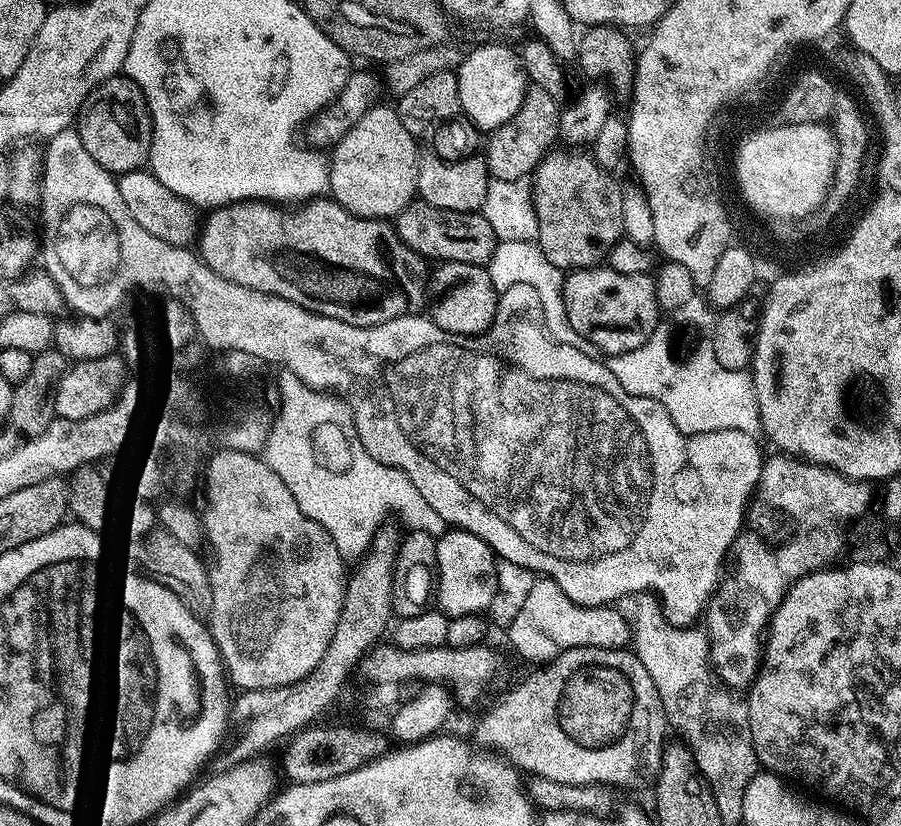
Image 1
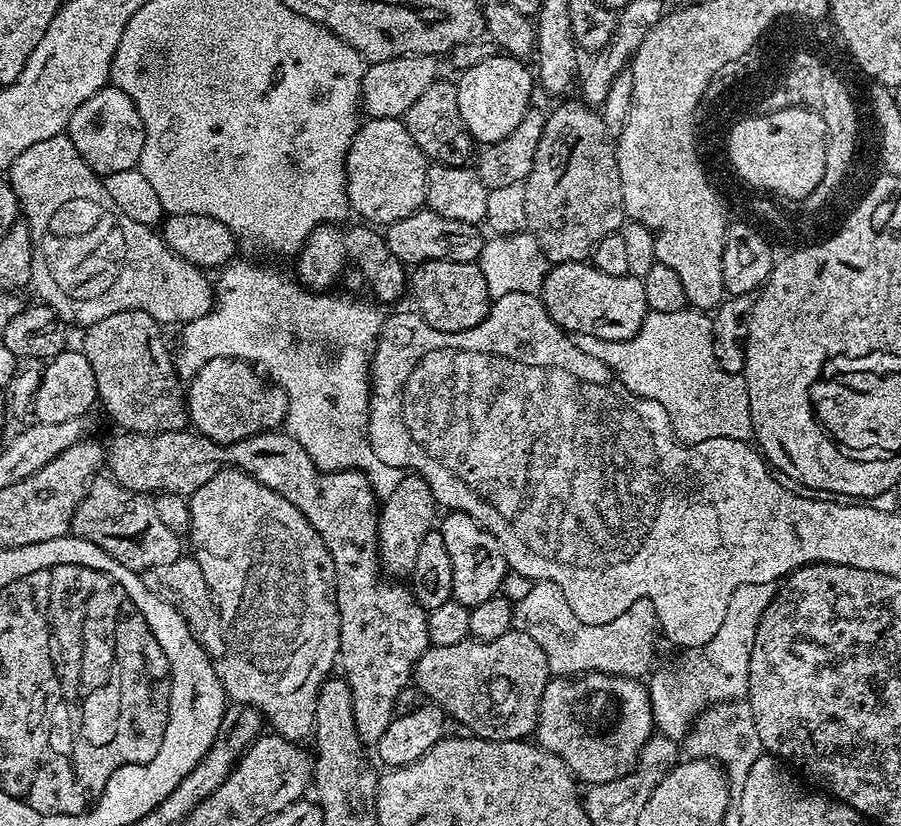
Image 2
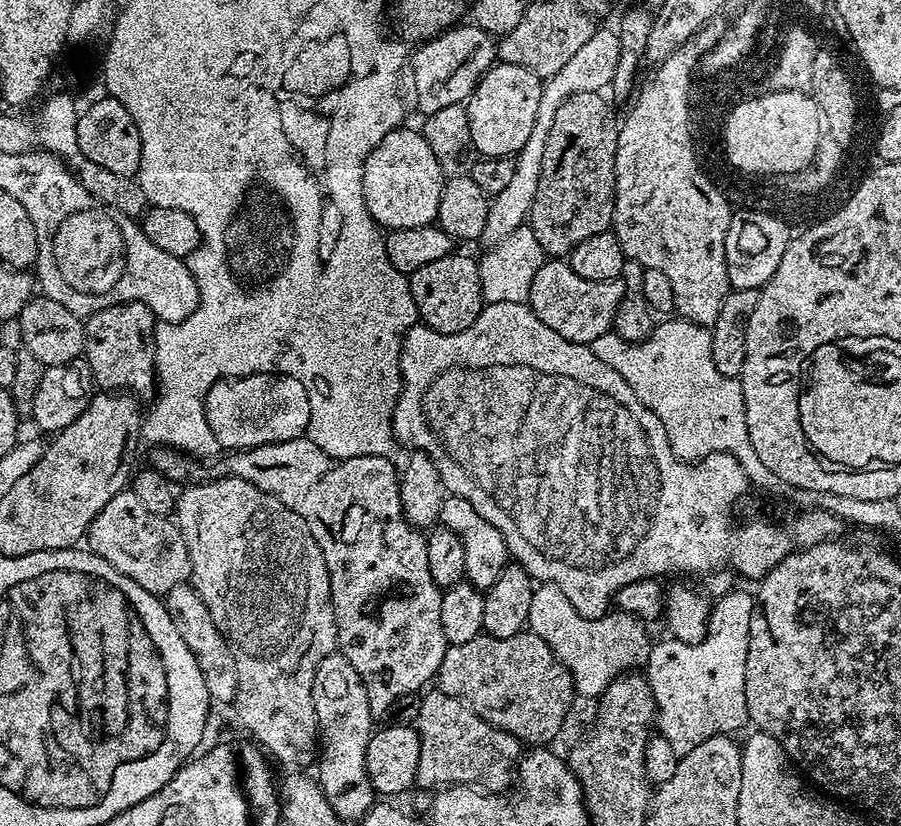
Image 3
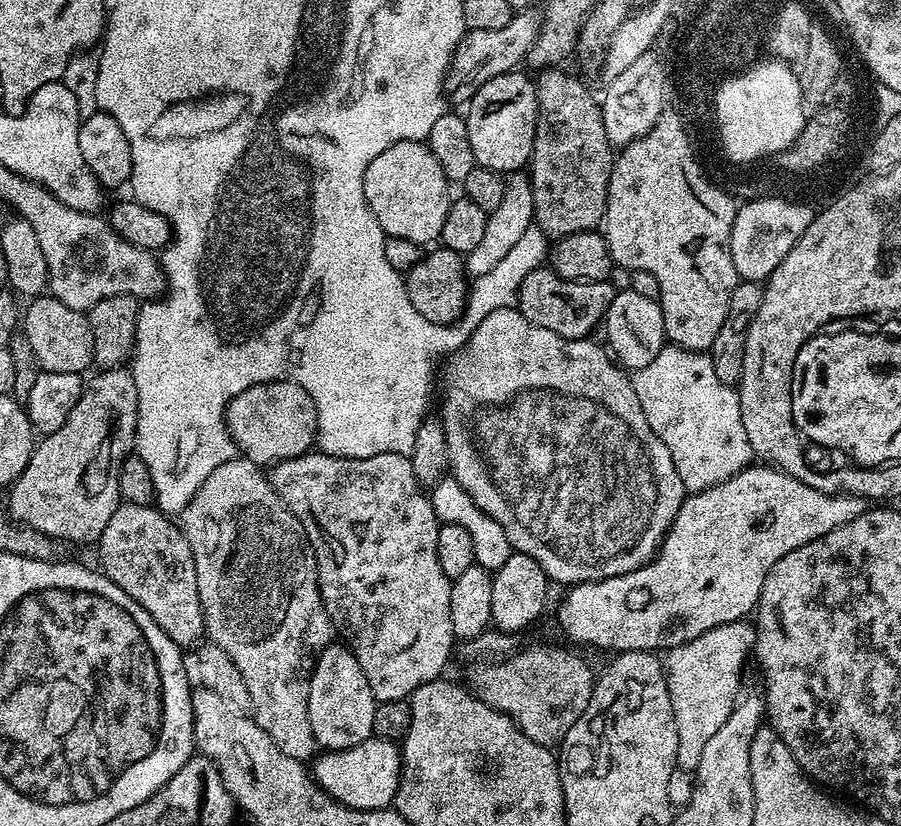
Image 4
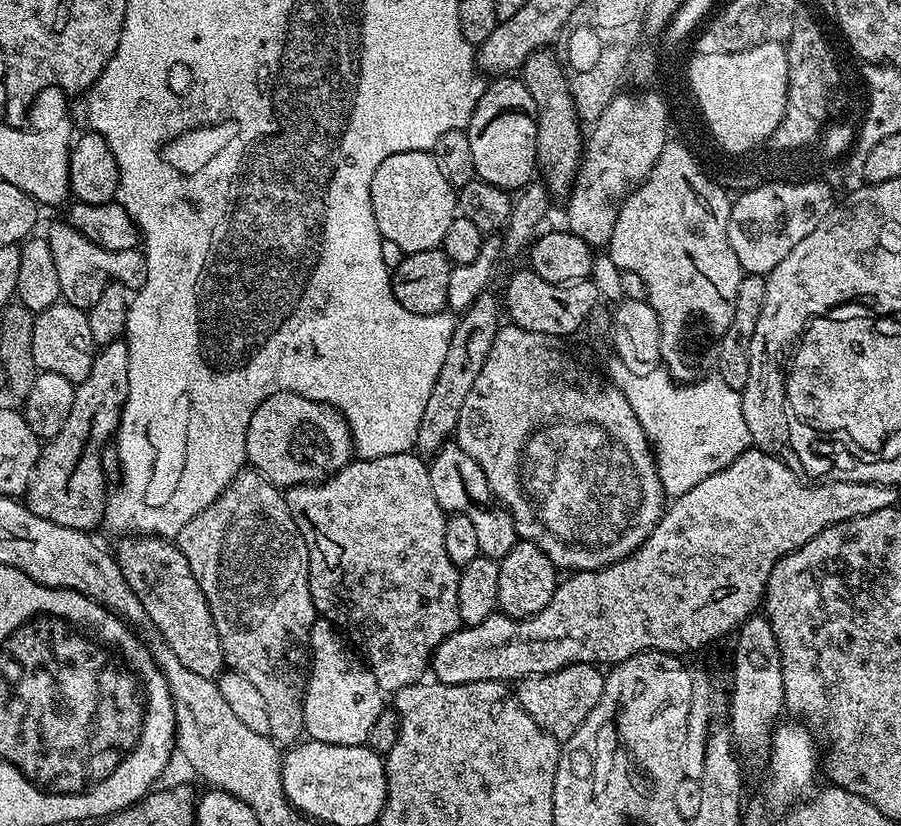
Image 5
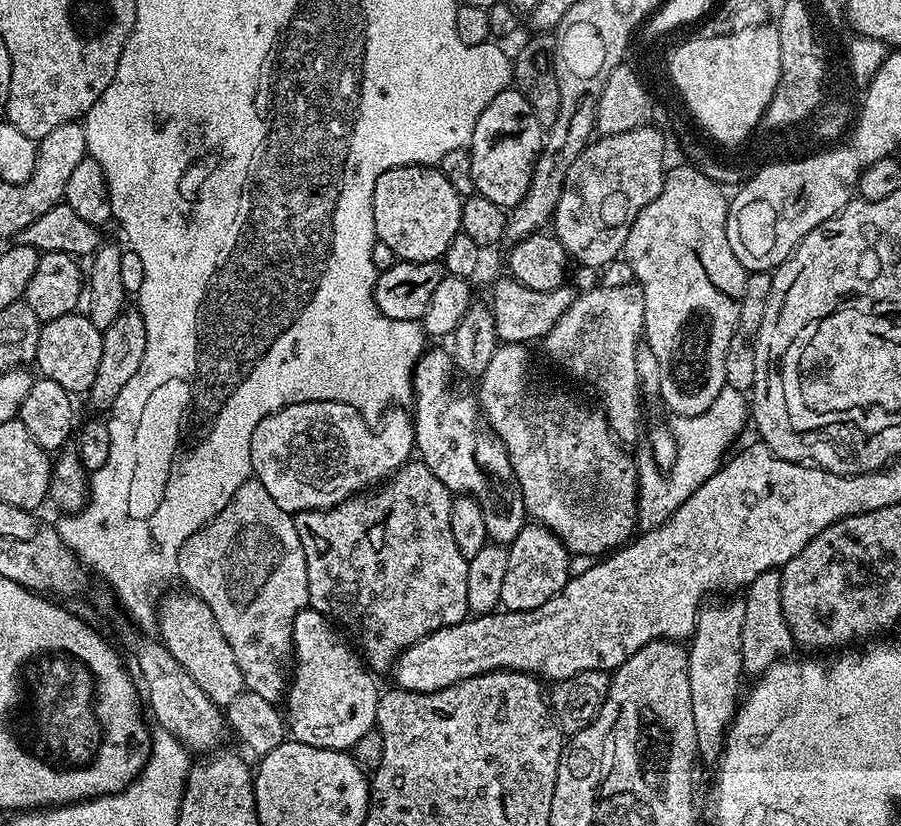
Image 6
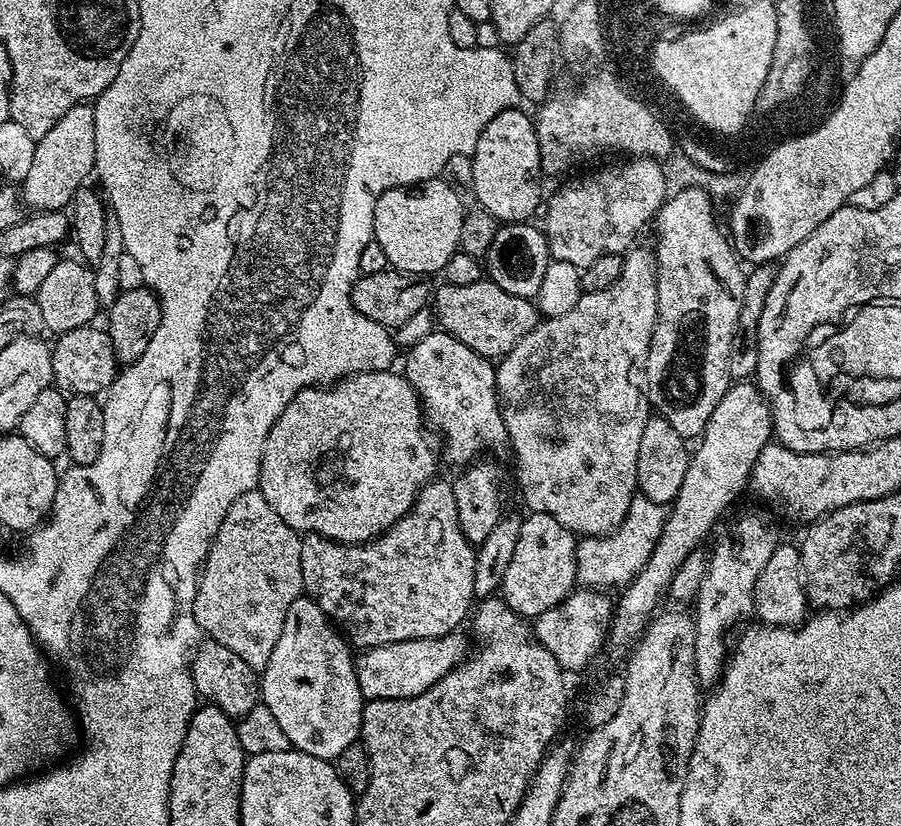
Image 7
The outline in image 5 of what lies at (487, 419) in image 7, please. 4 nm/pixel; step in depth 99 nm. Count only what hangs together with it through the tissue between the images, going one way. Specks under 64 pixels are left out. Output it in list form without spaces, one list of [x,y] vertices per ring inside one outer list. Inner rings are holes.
[[[455,442],[446,443],[437,454],[431,457],[428,473],[430,474],[430,487],[434,489],[434,498],[438,498],[438,506],[442,506],[445,514],[453,512],[466,514],[466,518],[474,522],[481,556],[500,560],[506,554],[510,554],[510,550],[514,550],[518,539],[514,518],[492,495],[490,482],[482,466],[474,462],[474,458],[466,454],[466,450],[462,450]]]

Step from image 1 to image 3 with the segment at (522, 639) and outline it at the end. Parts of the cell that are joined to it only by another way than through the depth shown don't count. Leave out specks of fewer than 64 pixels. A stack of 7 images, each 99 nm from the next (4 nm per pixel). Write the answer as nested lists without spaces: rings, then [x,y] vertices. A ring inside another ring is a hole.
[[[554,583],[540,584],[533,589],[527,627],[529,631],[538,634],[571,671],[576,691],[581,697],[599,697],[620,675],[645,667],[652,645],[652,637],[650,638],[646,630],[647,625],[639,617],[623,610],[614,610],[599,620],[587,619],[570,608],[568,599]]]

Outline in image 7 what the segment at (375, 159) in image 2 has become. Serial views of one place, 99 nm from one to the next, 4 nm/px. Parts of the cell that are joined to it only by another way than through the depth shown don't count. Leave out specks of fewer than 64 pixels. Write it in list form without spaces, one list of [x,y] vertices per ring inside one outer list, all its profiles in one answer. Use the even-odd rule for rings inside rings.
[[[442,178],[386,190],[375,197],[372,209],[373,241],[382,246],[389,265],[395,271],[425,278],[431,277],[431,272],[443,273],[446,262],[450,262],[450,258],[459,249],[466,205]]]

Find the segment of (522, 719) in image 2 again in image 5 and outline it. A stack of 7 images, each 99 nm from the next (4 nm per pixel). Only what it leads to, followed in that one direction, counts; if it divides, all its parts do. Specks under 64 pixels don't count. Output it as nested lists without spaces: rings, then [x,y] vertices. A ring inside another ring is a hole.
[[[571,664],[557,672],[547,672],[541,676],[528,676],[515,685],[516,700],[550,734],[558,741],[570,739],[582,726],[586,714],[598,706],[598,698],[602,698],[605,673],[594,664]]]

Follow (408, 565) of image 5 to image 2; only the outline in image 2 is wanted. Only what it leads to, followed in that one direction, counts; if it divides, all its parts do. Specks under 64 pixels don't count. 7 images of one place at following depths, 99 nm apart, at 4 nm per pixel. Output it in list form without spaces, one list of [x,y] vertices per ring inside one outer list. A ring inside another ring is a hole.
[[[192,430],[158,433],[156,436],[120,434],[116,440],[116,461],[112,464],[111,475],[124,488],[145,494],[173,492],[190,498],[214,474],[224,467],[239,468],[248,476],[254,477],[264,486],[270,486],[282,498],[294,506],[318,530],[330,550],[330,558],[336,571],[336,605],[340,615],[340,654],[339,667],[344,667],[343,679],[347,680],[354,706],[354,724],[358,738],[365,746],[374,746],[386,734],[392,717],[396,715],[394,698],[409,687],[412,672],[416,669],[418,658],[430,646],[428,638],[428,612],[417,602],[411,587],[404,582],[393,582],[382,575],[380,564],[379,534],[377,532],[378,497],[367,475],[359,470],[346,472],[324,472],[312,460],[311,451],[304,448],[284,430],[259,432],[250,438],[242,438],[233,444],[222,445]]]

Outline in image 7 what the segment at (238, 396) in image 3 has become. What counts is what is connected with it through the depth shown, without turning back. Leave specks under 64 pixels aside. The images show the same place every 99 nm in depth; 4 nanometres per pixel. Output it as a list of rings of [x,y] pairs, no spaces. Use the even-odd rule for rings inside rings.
[[[399,371],[358,372],[331,386],[303,388],[289,402],[286,410],[282,410],[278,422],[274,422],[266,438],[266,446],[260,459],[258,491],[266,498],[266,502],[270,502],[274,514],[278,514],[278,518],[282,518],[282,522],[286,522],[286,526],[290,526],[296,532],[324,536],[327,540],[337,540],[339,544],[366,544],[388,528],[394,527],[416,503],[416,493],[437,475],[438,452],[437,449],[436,452],[432,449],[427,435],[429,436],[429,433],[426,431],[426,421],[422,415],[420,400],[416,397],[416,392],[410,386],[410,382]]]

